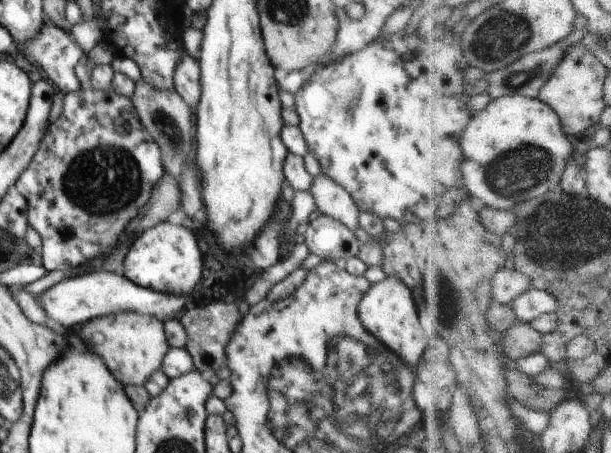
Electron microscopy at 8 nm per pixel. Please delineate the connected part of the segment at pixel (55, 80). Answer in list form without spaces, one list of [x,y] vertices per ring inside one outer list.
[[[46,21],[44,26],[42,26],[42,30],[34,38],[30,38],[28,42],[24,42],[24,46],[18,46],[16,50],[20,50],[24,58],[34,63],[41,70],[43,76],[58,91],[68,94],[68,92],[78,92],[78,90],[83,88],[80,80],[78,80],[78,76],[76,76],[75,68],[84,53],[80,45],[78,45],[72,35],[68,34],[66,30],[60,30],[54,24]]]

